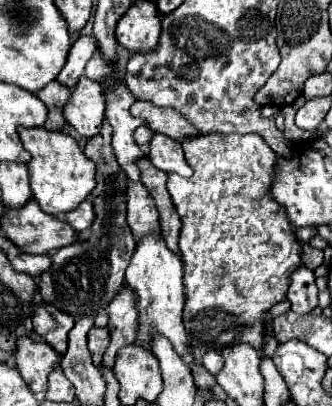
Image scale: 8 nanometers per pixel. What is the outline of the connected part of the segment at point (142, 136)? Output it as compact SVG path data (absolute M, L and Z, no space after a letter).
M139 126L137 130L135 130L135 142L137 142L137 146L141 148L141 152L143 154L147 154L149 152L149 138L153 136L153 130L149 130L147 126Z

